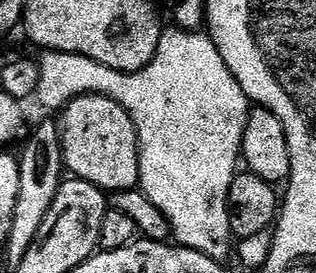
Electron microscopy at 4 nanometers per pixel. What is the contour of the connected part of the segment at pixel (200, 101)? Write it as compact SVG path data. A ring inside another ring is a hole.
M168 27L161 32L158 51L154 59L145 69L136 73L123 73L114 67L106 67L86 55L77 53L58 53L48 51L39 58L40 78L35 103L44 109L56 109L63 111L75 97L95 95L109 97L114 103L118 103L130 115L130 119L136 128L136 134L140 140L140 184L139 188L148 196L150 203L162 211L162 215L168 221L171 236L175 238L180 234L180 189L184 185L186 193L190 191L190 197L196 197L196 203L200 207L202 197L208 203L224 190L224 187L208 187L212 181L218 183L228 177L228 173L212 173L212 165L196 165L200 161L216 161L216 165L222 165L222 169L238 169L241 160L240 144L244 138L244 121L216 121L216 108L226 107L237 99L243 98L238 79L226 67L222 55L216 49L211 37L200 31L185 31L175 27Z

